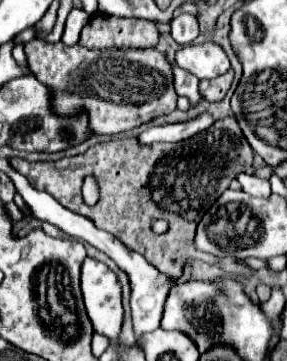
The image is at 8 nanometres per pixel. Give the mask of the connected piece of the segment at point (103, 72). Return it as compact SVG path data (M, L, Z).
M34 39L24 45L24 52L28 58L28 66L32 74L46 86L52 88L54 94L54 110L60 116L72 116L72 112L80 112L84 108L90 114L90 130L94 134L122 134L130 132L146 122L152 122L158 116L170 114L176 110L176 90L174 90L174 76L172 64L166 54L150 48L150 50L136 50L136 48L110 48L104 52L88 50L80 44L64 46L62 42L48 43L44 39Z

